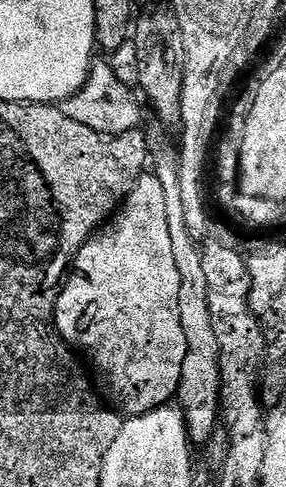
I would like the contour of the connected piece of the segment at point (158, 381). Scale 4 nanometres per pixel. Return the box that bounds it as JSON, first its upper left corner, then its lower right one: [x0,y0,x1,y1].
[56,171,186,417]

